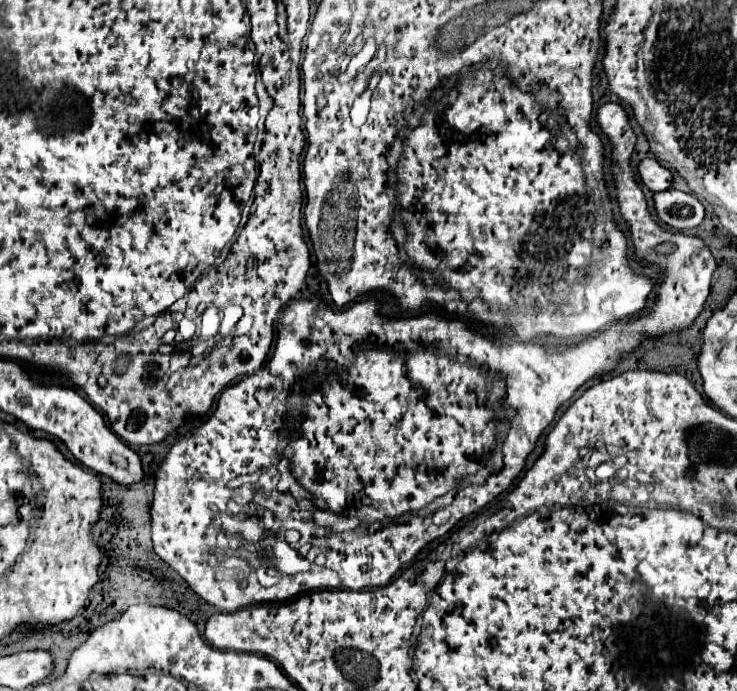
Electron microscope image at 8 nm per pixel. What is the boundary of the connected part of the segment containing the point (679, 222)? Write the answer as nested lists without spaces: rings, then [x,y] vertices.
[[[668,189],[668,191],[656,193],[654,203],[656,203],[658,217],[666,225],[670,225],[678,231],[698,227],[706,217],[704,205],[694,195],[678,191],[678,189]]]

